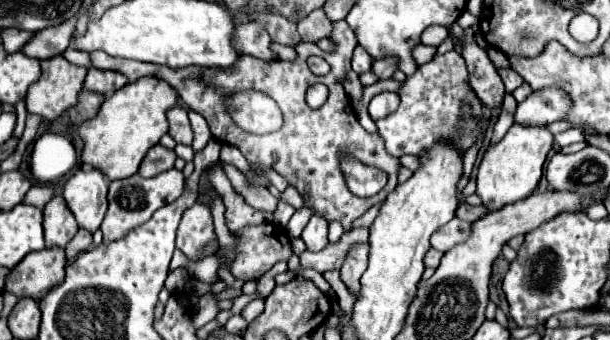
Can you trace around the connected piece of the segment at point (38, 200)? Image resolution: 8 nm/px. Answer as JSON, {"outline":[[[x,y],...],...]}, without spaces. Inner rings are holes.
{"outline":[[[33,184],[31,188],[29,188],[29,192],[25,194],[25,204],[31,204],[31,206],[37,206],[37,208],[41,208],[43,210],[43,206],[51,200],[55,196],[55,192],[53,192],[53,188],[51,186],[39,186],[39,184]]]}

